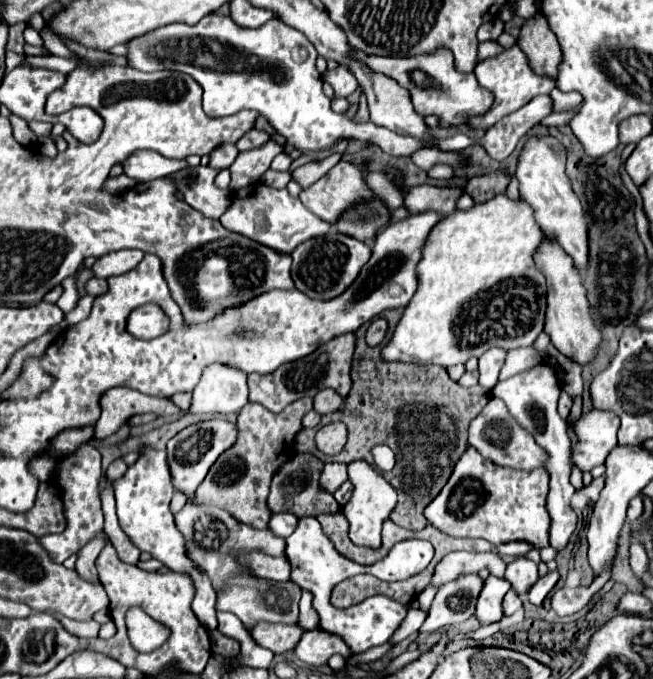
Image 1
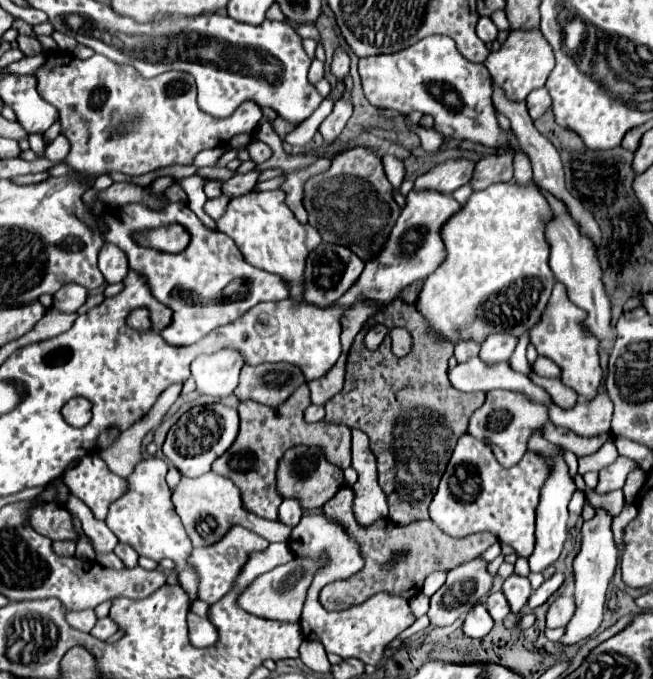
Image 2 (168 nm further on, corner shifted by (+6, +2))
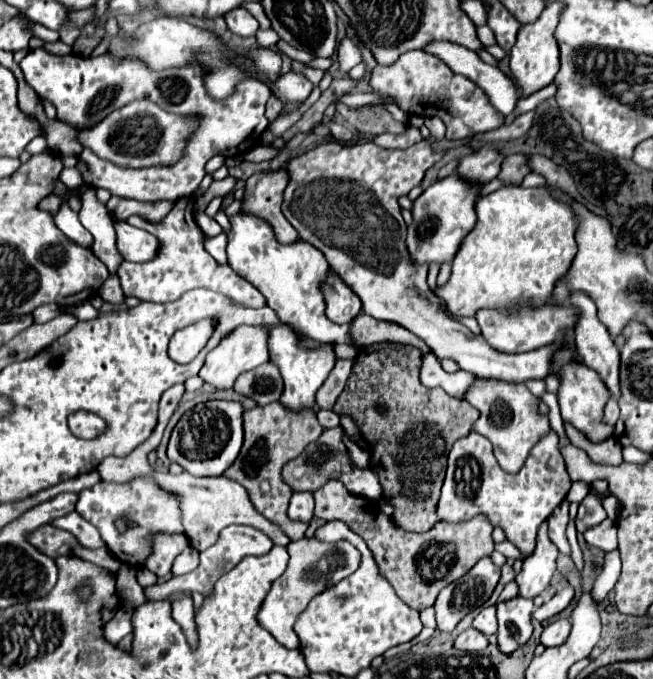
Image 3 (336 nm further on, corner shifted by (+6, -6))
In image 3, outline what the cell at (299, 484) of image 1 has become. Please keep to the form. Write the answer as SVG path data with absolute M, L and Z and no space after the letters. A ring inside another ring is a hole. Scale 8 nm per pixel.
M334 427L334 429L324 429L324 433L314 441L310 443L296 459L288 461L282 469L282 477L284 481L294 489L294 491L316 491L320 487L324 487L330 479L340 479L346 483L346 487L350 491L360 491L360 487L368 493L374 493L376 489L376 473L370 471L370 477L366 477L366 469L364 469L364 477L362 473L358 473L358 469L354 467L352 459L350 459L350 453L344 445L344 431L342 427Z

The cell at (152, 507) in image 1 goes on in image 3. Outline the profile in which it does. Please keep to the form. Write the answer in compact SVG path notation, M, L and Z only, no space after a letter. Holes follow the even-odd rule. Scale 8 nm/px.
M158 535L152 557L146 559L146 569L150 569L158 577L168 575L172 569L172 561L186 547L188 547L188 539L184 535Z

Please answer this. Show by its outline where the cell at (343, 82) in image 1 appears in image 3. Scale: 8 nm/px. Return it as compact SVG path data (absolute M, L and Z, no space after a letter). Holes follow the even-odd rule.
M346 35L340 45L338 45L338 63L340 63L340 71L342 73L348 73L354 65L358 65L362 61L362 51L360 51L360 45L358 45L358 39Z

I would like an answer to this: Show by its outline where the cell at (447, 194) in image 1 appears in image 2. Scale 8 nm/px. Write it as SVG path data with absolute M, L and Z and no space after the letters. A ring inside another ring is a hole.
M452 159L446 163L436 165L432 171L420 175L414 181L414 189L430 189L430 191L438 191L438 193L452 193L456 191L460 185L466 185L472 177L474 171L474 163L468 159Z

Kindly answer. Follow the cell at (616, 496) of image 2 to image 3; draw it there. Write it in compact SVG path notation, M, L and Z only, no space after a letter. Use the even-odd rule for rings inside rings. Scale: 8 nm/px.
M586 495L586 499L580 503L578 509L578 517L576 517L576 529L578 533L588 531L594 525L600 525L606 519L606 511L600 503L600 499L594 495Z

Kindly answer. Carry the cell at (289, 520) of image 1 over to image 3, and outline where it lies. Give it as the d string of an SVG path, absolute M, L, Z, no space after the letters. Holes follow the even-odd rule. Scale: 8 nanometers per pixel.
M312 491L294 493L288 507L288 517L294 521L310 521L314 517L314 495Z

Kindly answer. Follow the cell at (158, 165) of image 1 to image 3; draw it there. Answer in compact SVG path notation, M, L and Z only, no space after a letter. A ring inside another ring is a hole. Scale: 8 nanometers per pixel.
M220 233L220 237L212 237L212 239L206 239L206 251L218 261L218 263L226 263L226 233Z

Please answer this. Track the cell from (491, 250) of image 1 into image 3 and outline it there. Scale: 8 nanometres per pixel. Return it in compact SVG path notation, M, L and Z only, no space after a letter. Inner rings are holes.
M512 185L480 197L476 213L478 223L452 261L452 277L444 287L436 289L436 295L446 301L454 315L462 317L474 317L484 307L544 303L576 255L576 211L564 201L556 201L548 187L526 189Z

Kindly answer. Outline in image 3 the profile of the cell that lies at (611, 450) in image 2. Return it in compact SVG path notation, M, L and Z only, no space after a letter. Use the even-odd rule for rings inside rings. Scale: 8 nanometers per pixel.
M582 481L573 482L566 497L571 503L581 503L589 491L590 486L588 484Z

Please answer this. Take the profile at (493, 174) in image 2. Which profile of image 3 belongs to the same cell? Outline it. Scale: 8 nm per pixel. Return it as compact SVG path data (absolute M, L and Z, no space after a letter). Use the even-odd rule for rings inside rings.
M516 153L516 155L508 155L502 163L502 171L498 175L498 179L506 181L506 183L516 183L520 185L522 179L530 173L530 165L528 165L528 155Z

